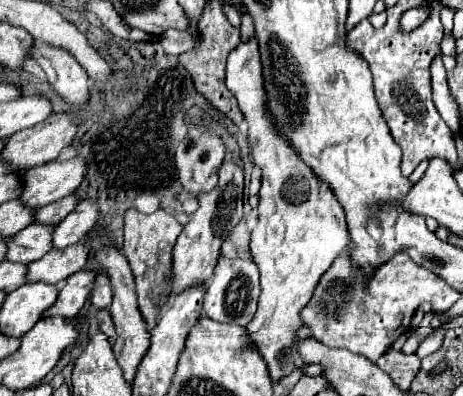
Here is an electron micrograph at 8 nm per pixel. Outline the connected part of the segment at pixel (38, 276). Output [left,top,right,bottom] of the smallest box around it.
[27,242,89,286]

